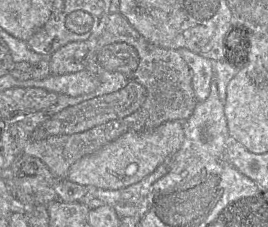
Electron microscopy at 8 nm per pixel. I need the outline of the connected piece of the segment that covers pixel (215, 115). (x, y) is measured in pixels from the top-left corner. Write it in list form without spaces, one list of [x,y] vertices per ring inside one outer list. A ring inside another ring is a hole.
[[[214,71],[209,96],[205,101],[196,103],[191,116],[182,122],[182,127],[184,132],[183,143],[181,148],[168,159],[169,171],[192,155],[211,155],[214,158],[224,159],[226,142],[230,136],[224,114],[224,104],[219,99],[217,84],[214,81]]]

